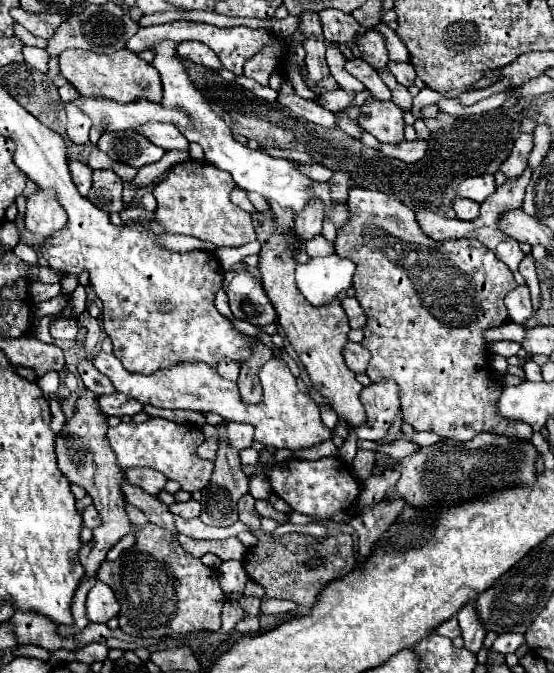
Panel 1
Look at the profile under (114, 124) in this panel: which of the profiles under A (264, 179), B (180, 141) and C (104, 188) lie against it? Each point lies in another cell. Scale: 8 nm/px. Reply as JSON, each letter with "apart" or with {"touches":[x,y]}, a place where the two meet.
{"A":{"touches":[182,111]},"B":{"touches":[158,121]},"C":"apart"}

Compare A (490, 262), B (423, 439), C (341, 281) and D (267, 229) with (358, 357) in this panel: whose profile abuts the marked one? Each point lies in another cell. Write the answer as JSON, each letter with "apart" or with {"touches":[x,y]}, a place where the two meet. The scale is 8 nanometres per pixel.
{"A":{"touches":[368,356]},"B":"apart","C":"apart","D":{"touches":[344,360]}}

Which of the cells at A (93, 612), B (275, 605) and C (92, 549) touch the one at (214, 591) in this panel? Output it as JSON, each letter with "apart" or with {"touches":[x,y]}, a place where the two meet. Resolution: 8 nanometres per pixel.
{"A":{"touches":[113,594]},"B":"apart","C":{"touches":[99,567]}}

